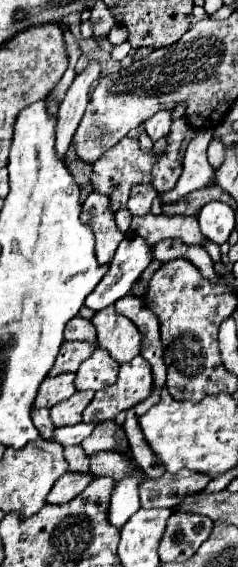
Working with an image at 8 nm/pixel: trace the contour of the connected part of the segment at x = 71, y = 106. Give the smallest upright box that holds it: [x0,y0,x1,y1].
[56,58,100,158]

